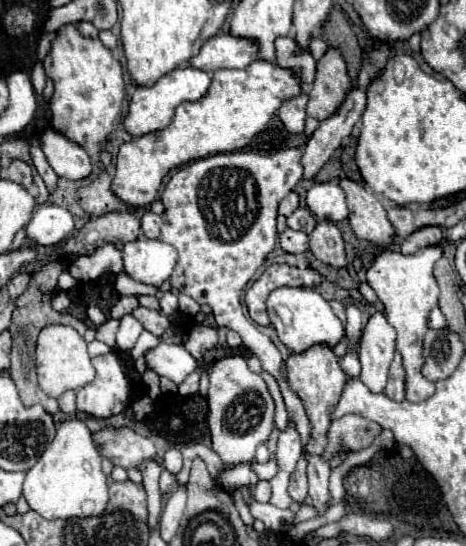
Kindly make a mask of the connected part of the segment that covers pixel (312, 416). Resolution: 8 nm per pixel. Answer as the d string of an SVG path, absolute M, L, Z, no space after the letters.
M313 345L303 353L289 355L289 359L285 361L285 371L287 371L285 375L287 375L289 387L303 401L305 413L311 423L311 437L305 449L309 455L321 455L327 445L327 429L331 425L331 419L329 419L331 407L339 401L339 395L345 383L343 369L339 367L339 357L333 353L329 345Z

